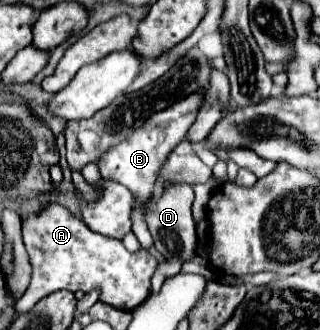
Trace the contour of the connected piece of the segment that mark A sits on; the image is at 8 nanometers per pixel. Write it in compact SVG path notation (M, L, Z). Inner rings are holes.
M58 203L44 205L38 215L26 213L22 219L22 237L32 265L32 281L16 301L18 313L30 311L42 297L60 289L72 293L100 289L100 301L124 311L134 311L150 295L150 279L158 267L156 257L146 249L128 253L122 241L90 231L82 219Z

